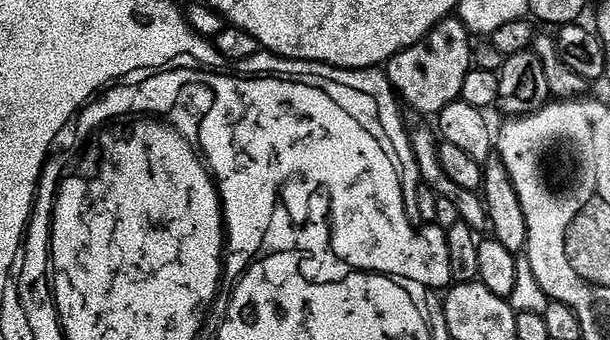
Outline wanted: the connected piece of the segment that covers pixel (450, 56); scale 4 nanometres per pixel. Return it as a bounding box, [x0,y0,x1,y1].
[386,16,474,116]

